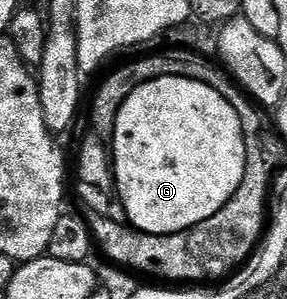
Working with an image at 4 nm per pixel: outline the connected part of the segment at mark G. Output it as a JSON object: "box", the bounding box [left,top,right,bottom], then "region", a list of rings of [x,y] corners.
{"box":[113,78,247,236],"region":[[[157,78],[144,84],[135,84],[131,88],[129,98],[121,106],[121,110],[115,119],[115,134],[113,137],[113,175],[115,187],[119,190],[119,196],[123,199],[123,211],[129,224],[138,232],[145,232],[149,235],[167,236],[184,232],[187,229],[213,218],[222,208],[230,205],[235,192],[241,186],[241,182],[247,175],[247,143],[243,141],[245,123],[239,117],[239,112],[214,88],[207,84],[206,79],[190,80],[189,78]]]}

